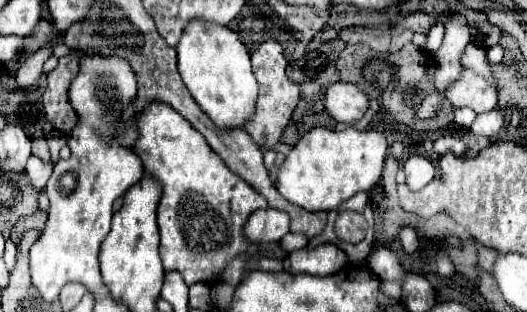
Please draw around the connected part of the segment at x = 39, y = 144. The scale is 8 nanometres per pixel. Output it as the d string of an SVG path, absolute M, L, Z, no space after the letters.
M45 138L32 139L32 154L39 156L41 160L49 160L49 148L47 148Z

